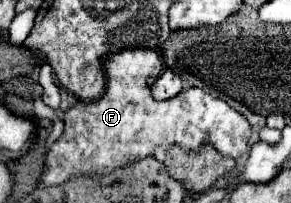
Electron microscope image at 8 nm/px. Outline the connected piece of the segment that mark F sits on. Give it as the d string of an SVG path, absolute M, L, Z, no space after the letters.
M126 49L120 53L112 53L102 63L106 73L106 91L100 99L94 101L76 101L64 113L64 133L58 141L54 141L48 157L46 169L42 175L40 185L60 185L68 177L90 175L90 173L104 173L106 169L116 169L132 159L152 155L152 149L158 145L166 149L170 143L178 143L184 149L198 149L204 141L210 141L222 155L240 157L248 149L250 141L250 123L244 115L232 109L226 101L212 97L210 93L202 91L200 87L190 87L188 91L180 91L174 99L156 101L150 95L150 77L157 77L162 73L164 63L156 51L152 49Z

